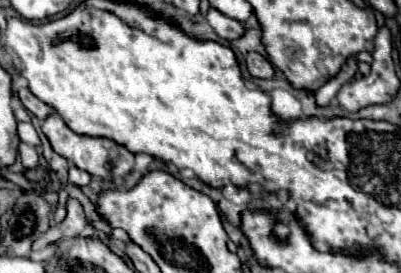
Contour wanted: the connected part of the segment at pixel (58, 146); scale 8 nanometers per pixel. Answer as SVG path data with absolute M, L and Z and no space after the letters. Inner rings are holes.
M59 114L47 116L47 120L43 122L41 130L43 130L43 134L47 136L47 140L51 142L51 148L53 148L59 156L71 160L79 170L89 172L91 176L97 176L97 178L101 178L101 180L111 180L111 178L115 178L115 176L125 178L125 176L129 176L131 170L133 170L135 156L133 156L127 148L115 144L115 142L109 140L109 138L79 136L79 134L75 134L75 132L63 122L63 118L61 118Z

